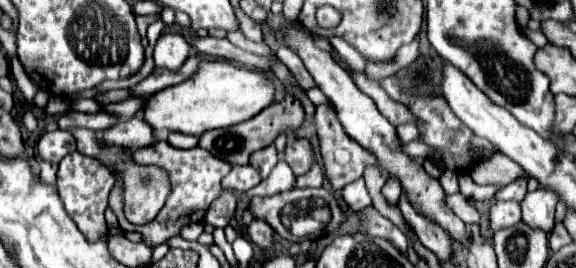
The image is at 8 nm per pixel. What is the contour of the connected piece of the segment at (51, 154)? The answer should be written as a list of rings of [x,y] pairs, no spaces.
[[[54,130],[42,134],[36,152],[46,162],[60,162],[68,152],[76,152],[76,140],[68,130]]]

